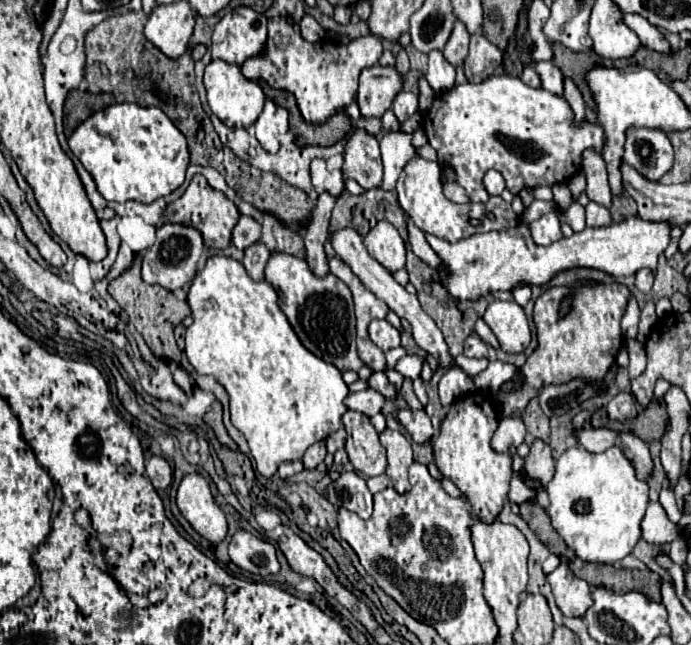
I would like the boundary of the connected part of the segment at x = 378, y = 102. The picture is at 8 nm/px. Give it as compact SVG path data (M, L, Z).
M372 66L366 68L360 74L360 88L358 88L358 106L362 116L374 116L374 118L382 118L382 114L392 106L394 96L402 90L402 76L398 74L398 70L394 66Z

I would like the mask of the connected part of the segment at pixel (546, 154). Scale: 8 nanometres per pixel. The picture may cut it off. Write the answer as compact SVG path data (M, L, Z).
M490 76L480 84L462 84L454 86L446 94L434 100L432 110L424 116L424 132L428 136L430 146L438 152L438 162L450 162L456 170L458 184L466 190L472 202L486 202L488 192L482 184L482 176L486 170L498 170L504 180L506 188L512 194L518 194L522 188L536 188L554 182L566 182L582 168L582 154L586 150L600 152L604 150L604 130L598 122L582 120L574 124L574 112L570 104L556 94L550 94L542 88L530 88L520 78L512 76Z

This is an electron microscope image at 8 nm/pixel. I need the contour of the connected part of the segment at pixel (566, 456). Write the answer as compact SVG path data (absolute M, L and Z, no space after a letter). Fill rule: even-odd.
M582 446L566 450L556 460L556 474L548 482L546 492L550 496L550 508L548 516L552 520L552 526L556 532L564 538L568 548L576 552L578 558L584 562L596 562L596 564L614 564L628 556L636 542L642 538L640 522L644 518L646 506L648 506L648 484L646 480L636 478L634 464L622 454L620 448L608 448L606 452L592 454Z

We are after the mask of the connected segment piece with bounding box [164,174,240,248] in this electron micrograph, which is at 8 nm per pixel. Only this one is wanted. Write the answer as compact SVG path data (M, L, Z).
M196 174L190 182L190 186L186 188L184 196L172 204L168 204L166 208L166 222L180 222L186 226L194 226L196 230L202 232L204 236L204 244L210 248L228 248L232 242L232 228L234 222L238 222L240 212L236 208L236 204L226 198L220 190L214 190L206 178L202 178L202 174Z

